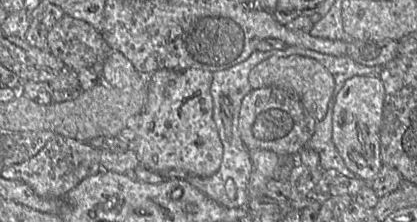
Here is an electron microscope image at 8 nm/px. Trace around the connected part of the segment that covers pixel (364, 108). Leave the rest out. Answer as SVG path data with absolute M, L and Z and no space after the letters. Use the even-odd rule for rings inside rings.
M354 76L348 79L333 106L332 139L346 166L359 178L372 182L383 167L380 130L383 119L385 88L380 77Z

